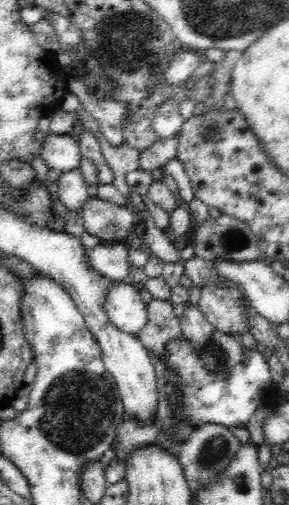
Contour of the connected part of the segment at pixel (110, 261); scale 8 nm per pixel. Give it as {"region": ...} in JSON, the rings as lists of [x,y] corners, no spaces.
{"region":[[[101,243],[93,250],[87,251],[91,266],[103,276],[109,277],[113,283],[129,281],[133,265],[128,261],[128,251],[123,243],[105,247]]]}

